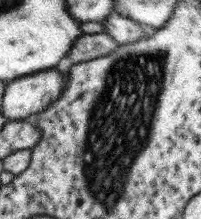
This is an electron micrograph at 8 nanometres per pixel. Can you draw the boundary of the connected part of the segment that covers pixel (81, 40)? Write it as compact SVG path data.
M103 31L96 34L80 34L75 37L65 56L72 64L80 63L95 57L102 57L116 46L120 47L120 44L116 43L111 35Z

